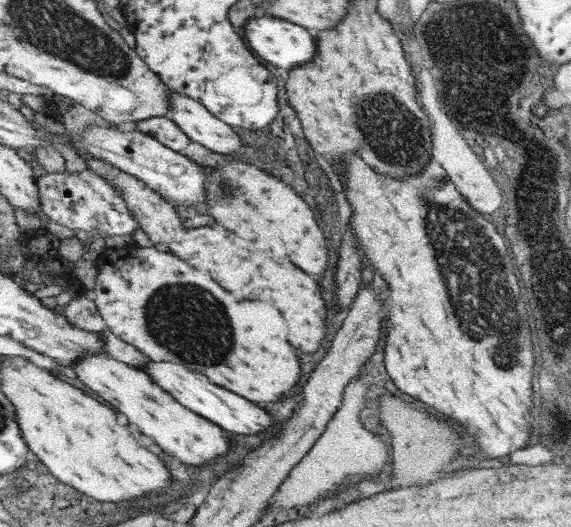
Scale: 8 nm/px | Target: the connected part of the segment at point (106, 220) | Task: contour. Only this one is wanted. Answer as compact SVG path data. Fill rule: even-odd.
M84 170L81 173L53 173L38 178L38 188L42 198L44 213L55 223L72 229L84 230L89 236L127 235L140 227L133 217L127 202L112 183L101 177L93 170ZM97 229L98 232L91 232Z

